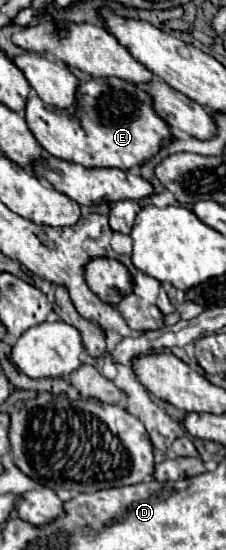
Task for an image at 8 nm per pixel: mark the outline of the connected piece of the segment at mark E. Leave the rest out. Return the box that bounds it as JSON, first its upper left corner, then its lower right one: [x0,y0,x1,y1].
[25,77,173,169]

